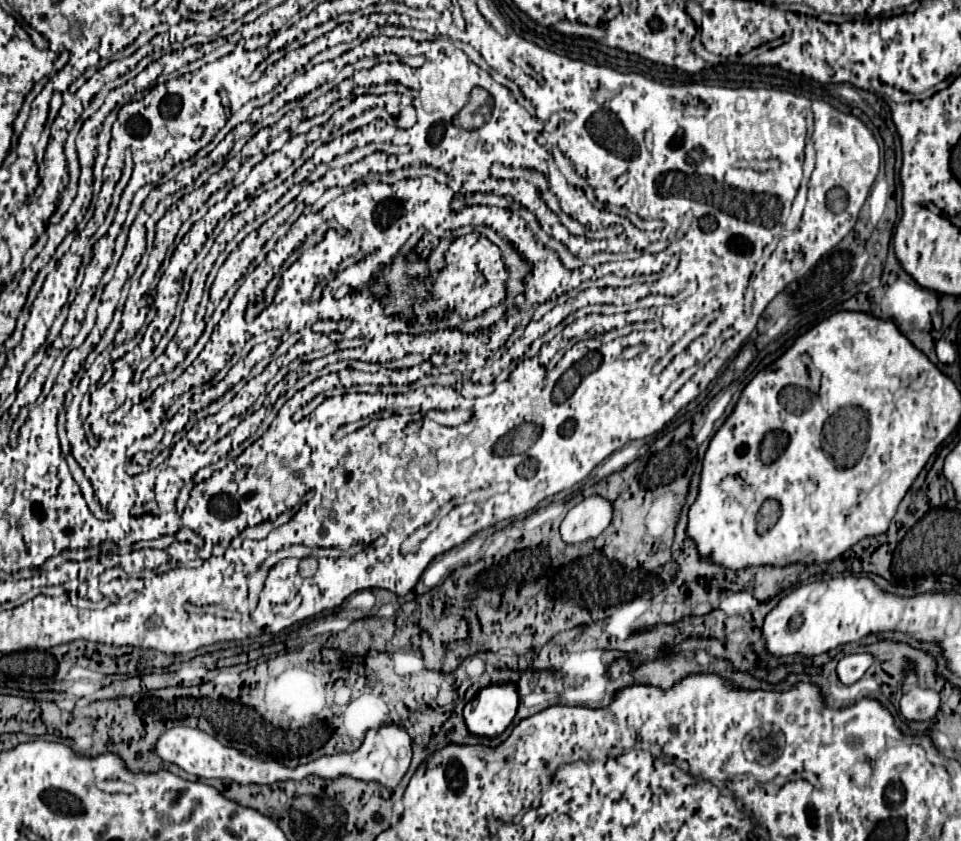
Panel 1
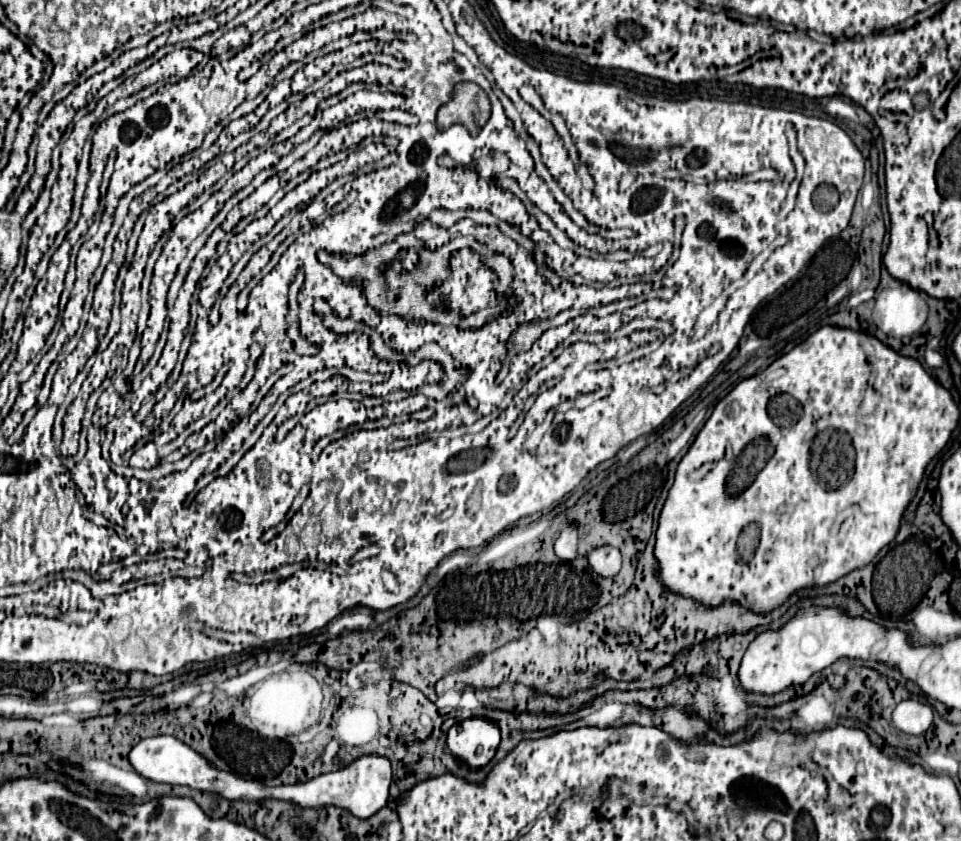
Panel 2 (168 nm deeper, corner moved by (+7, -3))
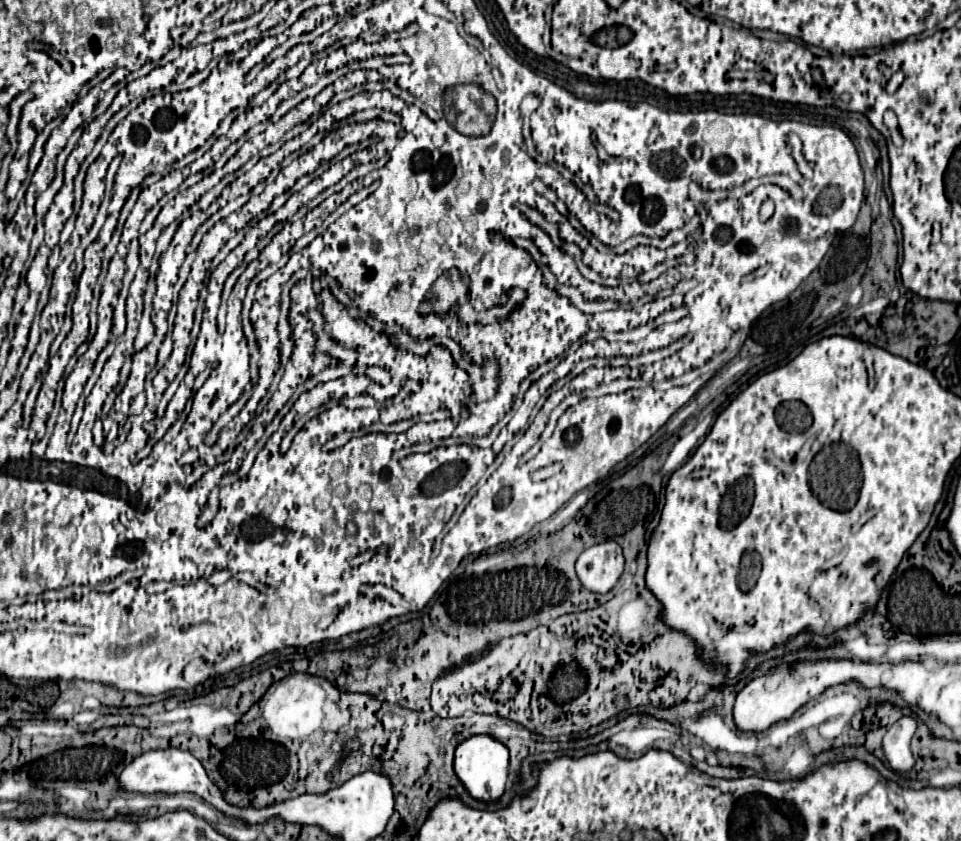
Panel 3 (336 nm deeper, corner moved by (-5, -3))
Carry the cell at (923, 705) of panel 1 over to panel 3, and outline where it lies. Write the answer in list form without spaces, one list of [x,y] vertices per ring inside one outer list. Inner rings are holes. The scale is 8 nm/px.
[[[902,717],[884,735],[882,749],[884,749],[890,769],[896,773],[908,773],[916,765],[916,759],[910,753],[910,739],[912,739],[914,731],[916,731],[914,719]]]

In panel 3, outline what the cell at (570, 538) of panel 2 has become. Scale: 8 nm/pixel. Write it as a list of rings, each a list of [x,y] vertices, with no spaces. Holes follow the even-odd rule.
[[[584,551],[576,561],[576,573],[584,589],[608,593],[624,571],[622,555],[600,555],[604,551]]]

